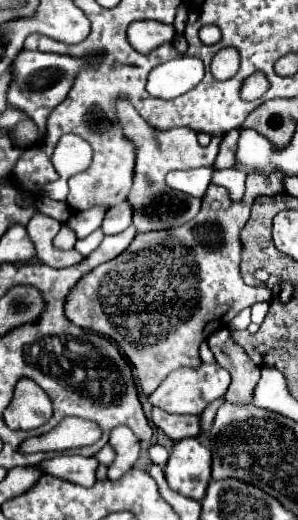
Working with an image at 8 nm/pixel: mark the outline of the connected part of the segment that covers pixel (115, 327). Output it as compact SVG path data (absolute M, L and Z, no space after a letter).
M282 174L248 178L246 194L240 202L232 202L222 186L210 184L202 198L200 214L192 218L192 222L186 222L184 226L172 230L136 234L124 254L118 254L114 260L100 264L96 270L80 278L80 282L72 288L72 294L66 298L66 316L80 328L110 336L124 350L126 358L134 367L139 390L146 394L152 394L172 370L198 367L202 362L199 356L200 342L216 332L216 322L218 330L222 330L240 310L250 308L260 300L268 302L272 296L268 288L252 288L242 280L240 230L248 222L254 198L260 194L280 194L282 178Z

